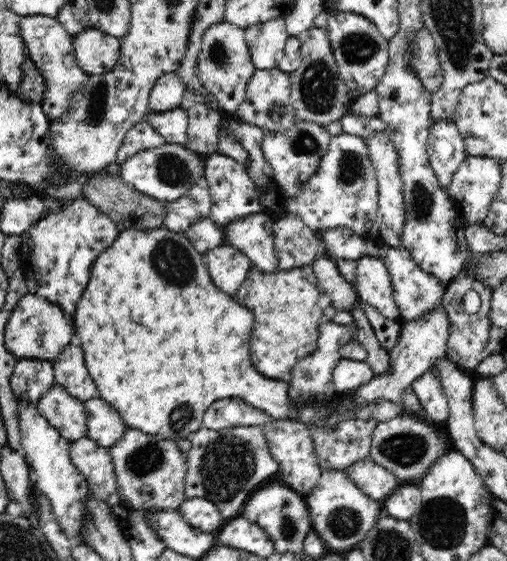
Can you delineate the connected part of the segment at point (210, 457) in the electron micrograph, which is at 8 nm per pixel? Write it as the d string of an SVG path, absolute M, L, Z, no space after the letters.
M261 425L223 428L222 430L210 430L201 426L196 432L190 434L189 440L192 446L187 453L188 468L184 478L185 496L188 499L204 496L218 507L225 521L240 516L244 503L256 489L280 481L280 465L269 452Z

